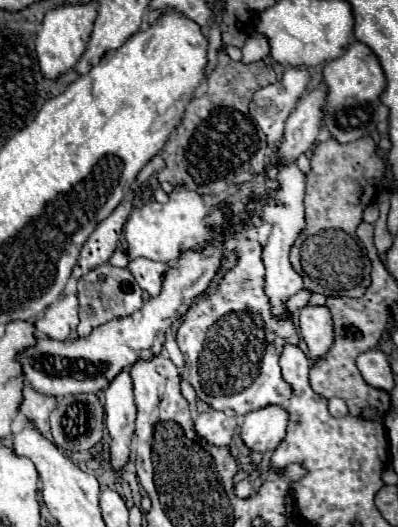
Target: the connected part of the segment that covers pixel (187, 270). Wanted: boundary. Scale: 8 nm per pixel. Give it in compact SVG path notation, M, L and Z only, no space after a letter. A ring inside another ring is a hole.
M210 242L198 250L184 250L176 266L170 266L164 272L160 294L144 300L142 308L136 310L134 314L110 320L94 328L90 336L78 338L76 342L70 340L58 342L38 336L36 346L28 348L26 352L22 352L22 356L18 356L18 360L24 364L22 368L26 382L32 384L36 392L48 396L102 392L120 372L130 370L138 360L152 360L160 354L166 332L178 318L182 318L188 312L192 302L208 290L222 260L224 260L222 242ZM206 248L214 250L210 254L204 254Z

